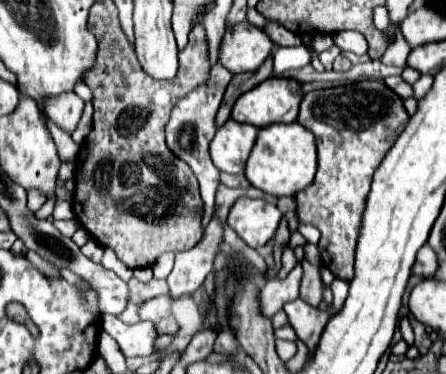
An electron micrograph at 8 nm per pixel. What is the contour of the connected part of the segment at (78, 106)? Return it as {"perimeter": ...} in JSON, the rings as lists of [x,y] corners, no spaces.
{"perimeter":[[[63,92],[51,98],[43,100],[43,112],[55,122],[59,124],[63,130],[67,130],[69,134],[75,130],[81,112],[83,112],[83,100],[75,94],[75,92]]]}

